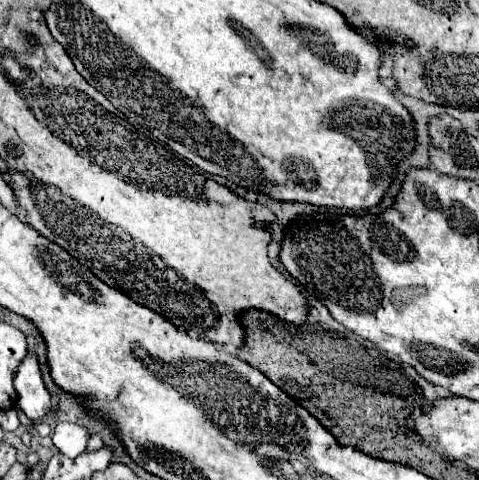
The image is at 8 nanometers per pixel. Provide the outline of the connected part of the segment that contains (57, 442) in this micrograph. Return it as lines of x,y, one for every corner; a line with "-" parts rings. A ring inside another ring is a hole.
57,423
57,429
53,433
53,445
59,449
61,455
77,457
85,451
89,441
87,429
73,425
73,423

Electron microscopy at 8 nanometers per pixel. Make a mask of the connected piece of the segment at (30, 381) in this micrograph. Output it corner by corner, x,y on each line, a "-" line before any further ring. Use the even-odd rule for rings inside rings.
27,355
15,375
17,407
33,421
41,421
43,415
51,409
51,395
43,385
39,363
35,355

